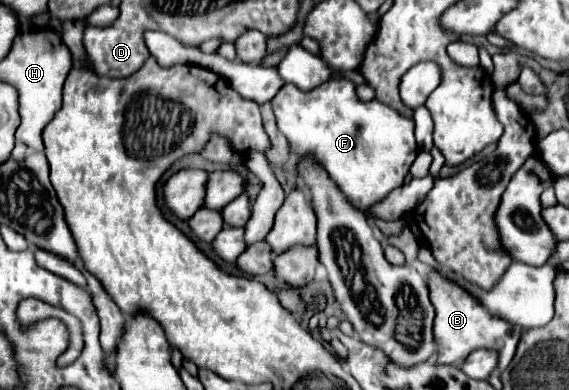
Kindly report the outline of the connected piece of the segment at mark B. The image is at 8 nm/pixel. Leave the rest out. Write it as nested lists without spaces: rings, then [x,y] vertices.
[[[434,272],[428,280],[430,300],[436,308],[434,320],[434,338],[438,344],[438,362],[442,365],[460,366],[460,360],[466,358],[476,348],[488,348],[498,352],[498,370],[506,370],[514,358],[522,328],[512,326],[500,318],[490,316],[466,290],[456,286],[452,280],[446,280],[442,274]]]

